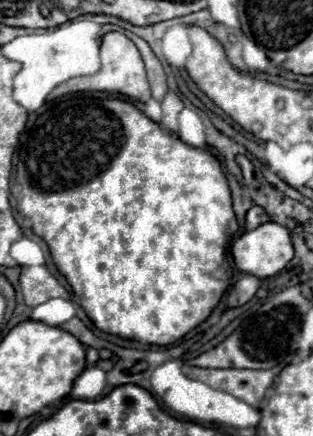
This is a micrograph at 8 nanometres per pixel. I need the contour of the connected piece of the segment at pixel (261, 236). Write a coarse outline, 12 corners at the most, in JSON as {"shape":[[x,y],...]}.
{"shape":[[268,221],[232,243],[242,273],[268,279],[288,265],[288,229]]}

